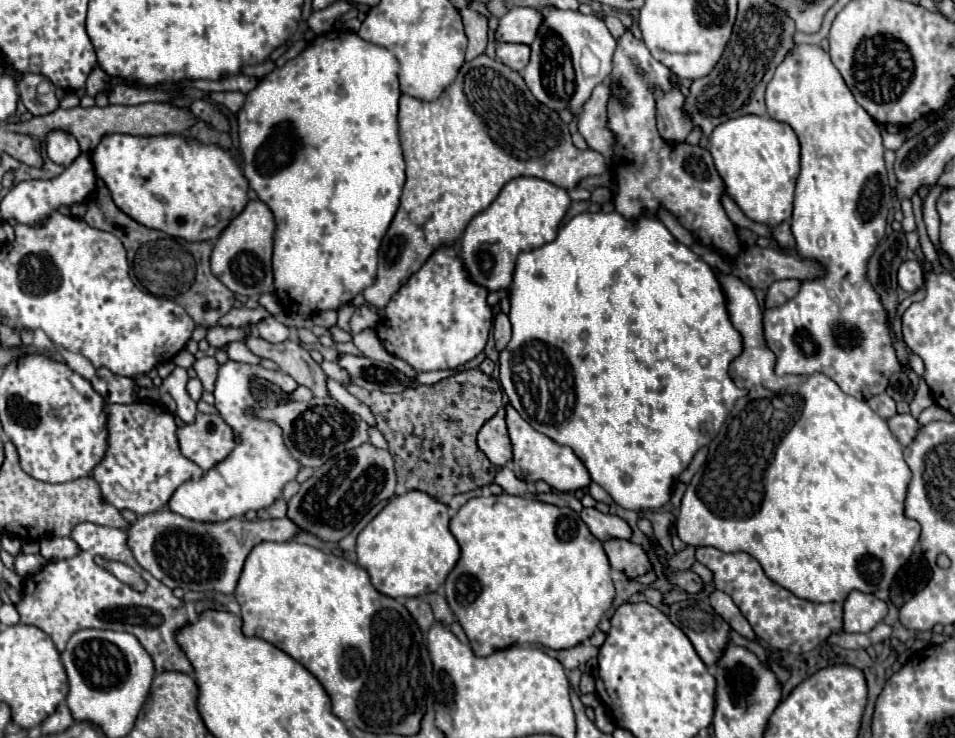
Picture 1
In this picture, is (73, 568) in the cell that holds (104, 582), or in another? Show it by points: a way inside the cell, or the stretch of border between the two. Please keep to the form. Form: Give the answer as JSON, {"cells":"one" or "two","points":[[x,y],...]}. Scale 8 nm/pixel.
{"cells":"one","points":[[98,574]]}

